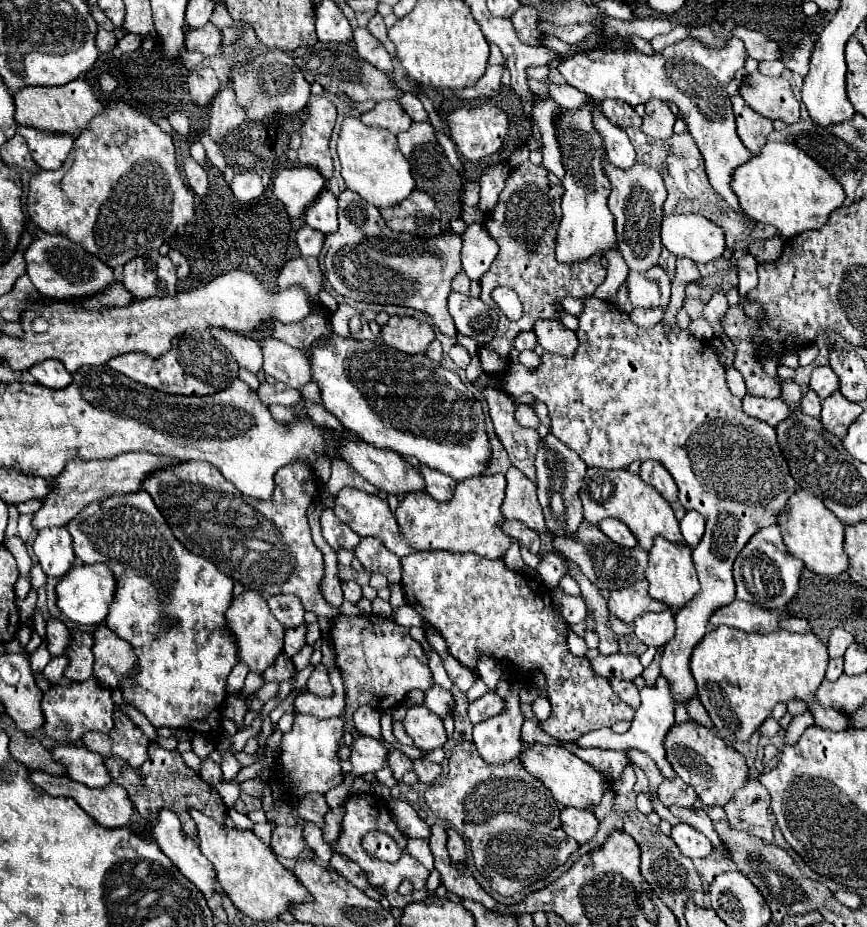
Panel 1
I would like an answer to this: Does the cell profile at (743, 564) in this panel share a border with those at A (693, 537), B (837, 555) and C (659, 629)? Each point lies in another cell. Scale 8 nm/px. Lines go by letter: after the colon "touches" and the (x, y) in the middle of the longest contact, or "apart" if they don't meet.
A: apart
B: touches (786, 548)
C: apart

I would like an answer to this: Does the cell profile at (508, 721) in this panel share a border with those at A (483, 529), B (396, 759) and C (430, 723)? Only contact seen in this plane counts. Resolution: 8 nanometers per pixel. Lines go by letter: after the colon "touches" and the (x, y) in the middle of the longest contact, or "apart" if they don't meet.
A: apart
B: apart
C: apart

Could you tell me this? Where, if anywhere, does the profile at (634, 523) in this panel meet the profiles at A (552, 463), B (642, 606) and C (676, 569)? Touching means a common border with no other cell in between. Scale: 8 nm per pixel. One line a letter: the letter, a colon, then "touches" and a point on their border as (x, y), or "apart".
A: touches (579, 495)
B: apart
C: touches (666, 539)

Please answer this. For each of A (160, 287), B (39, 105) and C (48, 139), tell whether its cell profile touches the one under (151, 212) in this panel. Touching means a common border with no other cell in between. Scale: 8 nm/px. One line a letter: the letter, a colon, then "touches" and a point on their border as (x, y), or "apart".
A: touches (135, 257)
B: touches (90, 122)
C: touches (63, 161)

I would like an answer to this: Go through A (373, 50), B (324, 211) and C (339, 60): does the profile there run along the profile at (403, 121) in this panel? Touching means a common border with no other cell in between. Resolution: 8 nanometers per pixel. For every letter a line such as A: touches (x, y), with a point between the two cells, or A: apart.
A: apart
B: apart
C: touches (384, 100)

